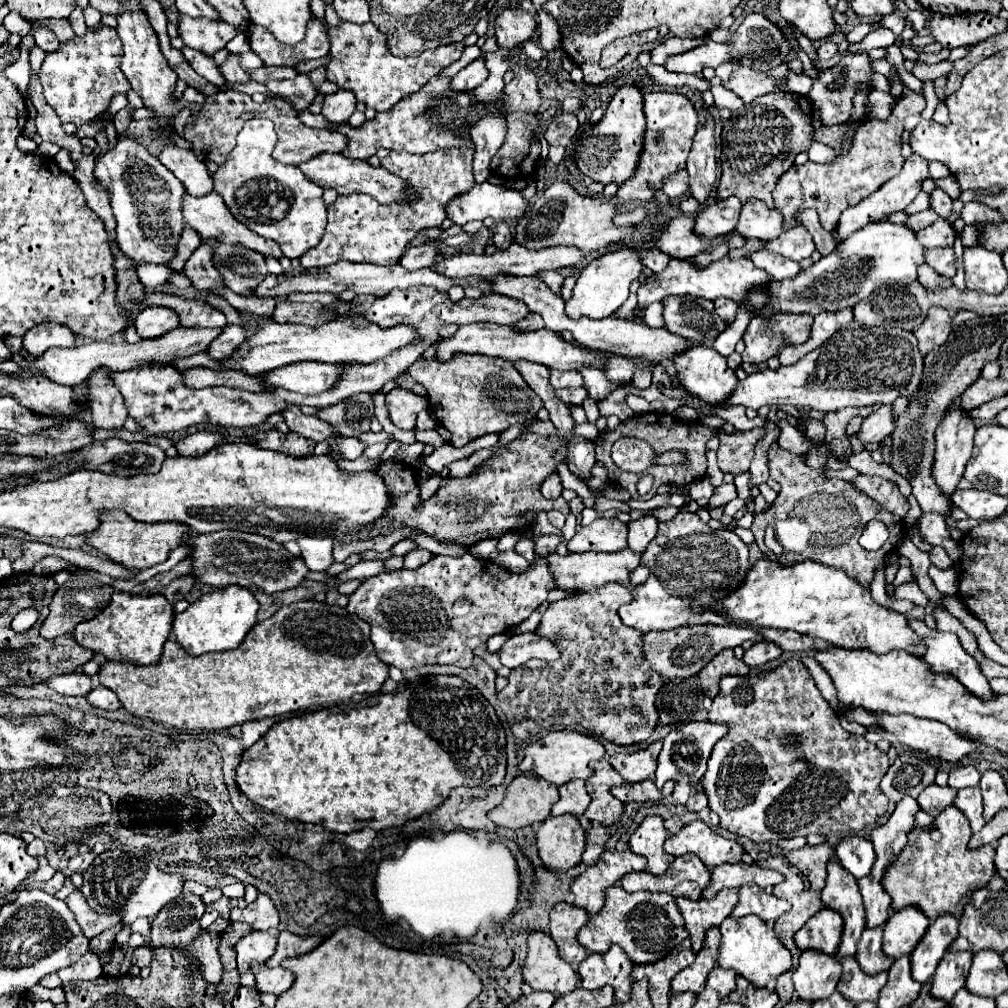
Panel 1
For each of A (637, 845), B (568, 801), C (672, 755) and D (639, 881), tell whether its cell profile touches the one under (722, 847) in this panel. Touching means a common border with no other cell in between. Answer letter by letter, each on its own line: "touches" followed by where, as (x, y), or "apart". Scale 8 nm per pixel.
A: touches (664, 848)
B: apart
C: apart
D: touches (696, 855)

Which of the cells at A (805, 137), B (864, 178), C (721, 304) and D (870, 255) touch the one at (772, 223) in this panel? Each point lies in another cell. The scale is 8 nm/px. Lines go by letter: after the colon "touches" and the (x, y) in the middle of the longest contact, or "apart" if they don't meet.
A: touches (759, 199)
B: touches (781, 216)
C: apart
D: apart

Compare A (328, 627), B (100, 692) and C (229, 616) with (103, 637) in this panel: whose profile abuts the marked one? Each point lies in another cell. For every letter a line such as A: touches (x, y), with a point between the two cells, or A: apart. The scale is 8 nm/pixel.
A: touches (144, 664)
B: apart
C: touches (172, 624)

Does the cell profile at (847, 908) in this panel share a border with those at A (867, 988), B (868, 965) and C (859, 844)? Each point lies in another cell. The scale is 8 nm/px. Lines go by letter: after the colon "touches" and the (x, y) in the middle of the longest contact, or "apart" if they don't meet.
A: touches (846, 956)
B: touches (858, 941)
C: touches (844, 868)

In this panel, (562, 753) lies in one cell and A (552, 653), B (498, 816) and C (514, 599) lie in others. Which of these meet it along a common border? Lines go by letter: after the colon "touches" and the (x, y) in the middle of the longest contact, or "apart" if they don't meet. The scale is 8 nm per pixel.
A: apart
B: touches (540, 778)
C: apart

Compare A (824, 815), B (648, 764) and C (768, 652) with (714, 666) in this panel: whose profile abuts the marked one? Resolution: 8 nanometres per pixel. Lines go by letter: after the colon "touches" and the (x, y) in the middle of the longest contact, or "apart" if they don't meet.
A: touches (722, 678)
B: apart
C: touches (745, 663)

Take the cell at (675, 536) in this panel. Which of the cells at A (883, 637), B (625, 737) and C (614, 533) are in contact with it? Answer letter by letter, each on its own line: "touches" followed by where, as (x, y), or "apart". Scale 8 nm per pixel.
A: touches (725, 595)
B: touches (622, 620)
C: apart

